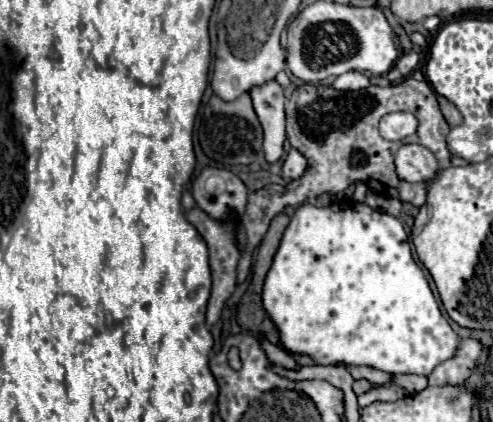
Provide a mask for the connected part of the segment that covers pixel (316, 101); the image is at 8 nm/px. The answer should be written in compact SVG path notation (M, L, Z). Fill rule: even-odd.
M407 78L397 86L389 88L369 86L361 92L337 92L321 84L319 86L305 84L297 88L287 102L287 138L291 146L307 158L309 168L301 180L293 180L291 184L279 190L275 190L273 186L265 186L249 194L247 208L241 218L247 238L237 266L237 283L240 284L247 278L255 250L259 248L271 220L289 204L303 204L305 200L319 196L323 192L329 194L343 192L355 180L365 182L371 190L383 196L399 196L401 202L411 202L413 206L425 204L431 180L425 180L425 184L407 184L397 176L393 158L403 144L421 144L435 154L439 168L445 170L451 166L449 162L451 154L445 144L445 136L449 134L449 130L451 128L445 122L437 102L437 94L429 82L417 82L413 78ZM399 110L411 112L419 118L417 132L401 142L383 140L379 134L379 120L385 114Z

